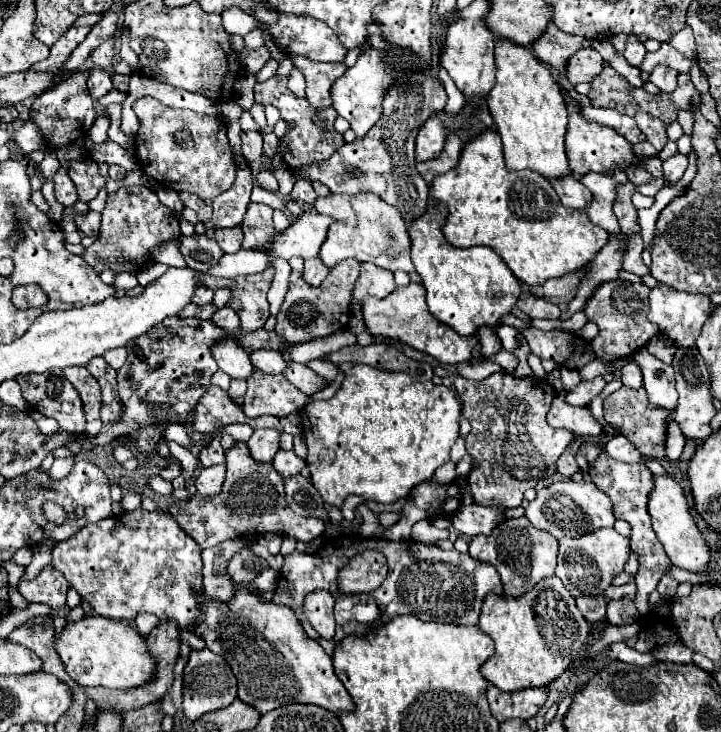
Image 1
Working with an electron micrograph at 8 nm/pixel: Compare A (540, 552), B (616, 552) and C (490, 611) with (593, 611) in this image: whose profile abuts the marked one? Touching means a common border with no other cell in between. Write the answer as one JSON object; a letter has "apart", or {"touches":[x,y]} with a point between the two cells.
{"A":"apart","B":{"touches":[589,595]},"C":{"touches":[582,614]}}

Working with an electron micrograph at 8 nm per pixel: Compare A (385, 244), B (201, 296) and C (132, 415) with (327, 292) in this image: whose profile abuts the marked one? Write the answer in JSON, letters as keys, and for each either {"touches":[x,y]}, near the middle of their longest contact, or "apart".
{"A":{"touches":[345,259]},"B":"apart","C":{"touches":[283,336]}}

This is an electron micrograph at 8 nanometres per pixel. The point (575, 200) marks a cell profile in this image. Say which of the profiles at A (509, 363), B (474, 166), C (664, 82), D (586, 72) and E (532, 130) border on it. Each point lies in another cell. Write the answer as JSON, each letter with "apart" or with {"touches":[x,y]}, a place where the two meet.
{"A":"apart","B":{"touches":[562,203]},"C":"apart","D":"apart","E":{"touches":[562,178]}}

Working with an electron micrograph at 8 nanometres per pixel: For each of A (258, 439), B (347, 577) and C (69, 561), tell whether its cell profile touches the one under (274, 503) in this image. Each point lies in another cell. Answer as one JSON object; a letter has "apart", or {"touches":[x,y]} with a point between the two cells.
{"A":{"touches":[254,456]},"B":"apart","C":{"touches":[182,530]}}

